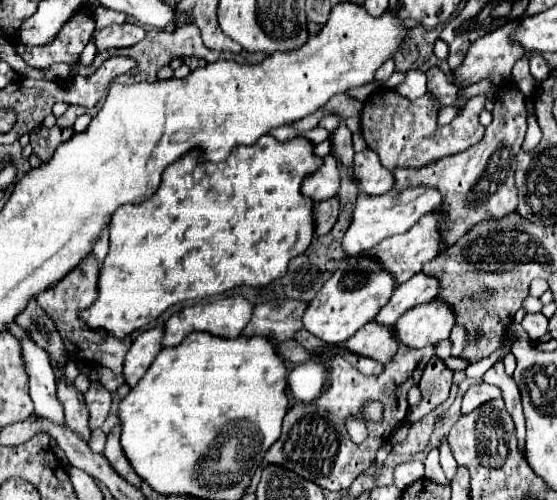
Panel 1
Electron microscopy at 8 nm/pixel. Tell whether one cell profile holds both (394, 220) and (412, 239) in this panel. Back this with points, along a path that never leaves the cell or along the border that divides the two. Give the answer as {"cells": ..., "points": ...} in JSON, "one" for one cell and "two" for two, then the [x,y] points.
{"cells":"two","points":[[360,255],[361,252],[377,246],[385,238],[404,234],[425,214],[434,211]]}

